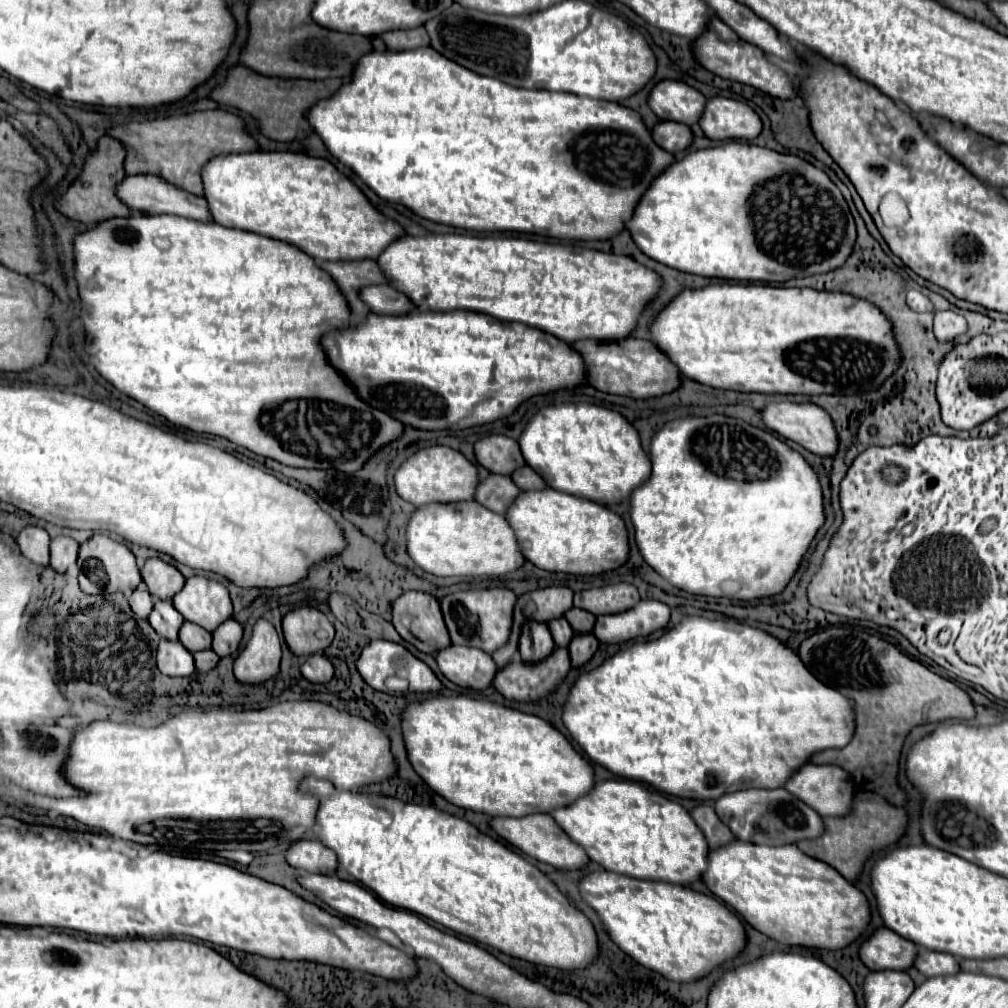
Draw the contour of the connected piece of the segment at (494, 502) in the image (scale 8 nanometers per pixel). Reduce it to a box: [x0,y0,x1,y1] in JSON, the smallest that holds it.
[476,475,520,515]

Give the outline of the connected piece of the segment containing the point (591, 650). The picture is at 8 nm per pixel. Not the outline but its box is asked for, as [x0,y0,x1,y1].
[568,633,598,667]

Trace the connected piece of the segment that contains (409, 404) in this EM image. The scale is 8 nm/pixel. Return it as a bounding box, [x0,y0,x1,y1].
[322,311,588,431]

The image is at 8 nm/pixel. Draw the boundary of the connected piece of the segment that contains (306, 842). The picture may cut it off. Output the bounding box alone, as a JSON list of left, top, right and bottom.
[286,839,338,875]

